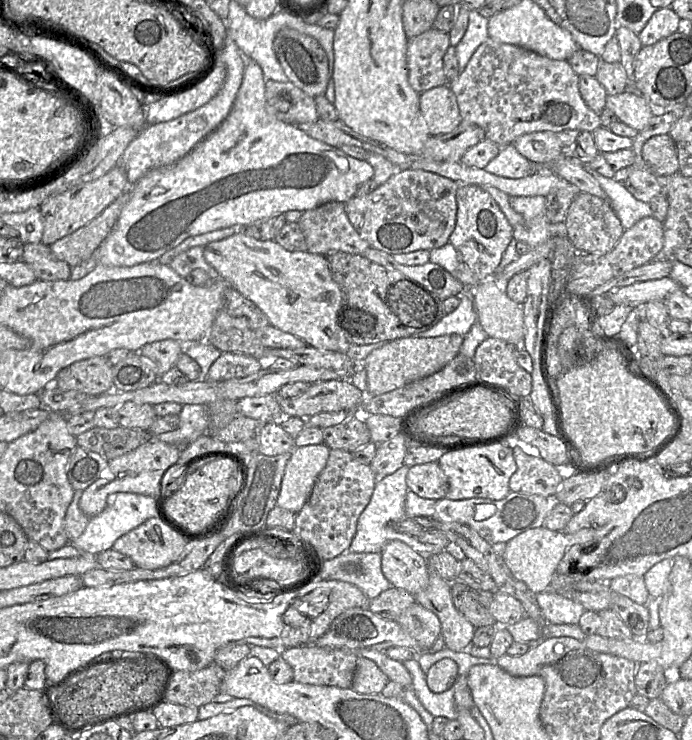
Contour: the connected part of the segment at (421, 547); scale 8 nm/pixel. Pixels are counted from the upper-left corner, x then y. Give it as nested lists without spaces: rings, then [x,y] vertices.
[[[402,465],[394,473],[382,479],[377,479],[371,499],[357,521],[356,534],[348,548],[348,552],[381,553],[384,545],[391,540],[402,541],[414,551],[424,556],[447,551],[445,547],[424,544],[417,537],[394,530],[394,524],[407,517],[405,512],[406,495],[408,492],[406,476],[409,469],[410,467]]]

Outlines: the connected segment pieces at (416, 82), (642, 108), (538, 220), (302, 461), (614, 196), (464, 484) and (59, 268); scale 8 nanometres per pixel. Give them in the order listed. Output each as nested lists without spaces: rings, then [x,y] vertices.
[[[434,27],[408,39],[408,81],[417,93],[447,84],[443,58],[449,46],[449,34]]]
[[[634,89],[607,95],[605,107],[612,110],[620,122],[637,131],[643,130],[648,125],[656,110]]]
[[[510,196],[509,203],[523,217],[521,224],[513,226],[512,238],[514,240],[524,242],[529,248],[534,248],[553,236],[554,226],[547,220],[544,196]]]
[[[324,443],[293,448],[284,470],[277,506],[294,514],[303,508],[327,464],[329,453],[330,448]]]
[[[587,167],[586,169],[606,193],[607,200],[624,230],[631,228],[640,219],[652,216],[649,204],[636,199],[624,187],[624,184],[620,184],[613,178],[607,178]]]
[[[496,443],[444,453],[438,460],[438,464],[446,475],[449,484],[445,498],[451,500],[470,498],[502,500],[505,498],[510,493],[510,477],[517,470],[513,457],[514,446],[514,443],[509,445]]]
[[[41,242],[24,244],[22,260],[33,269],[37,280],[57,281],[70,279],[71,266],[59,260],[50,247]]]

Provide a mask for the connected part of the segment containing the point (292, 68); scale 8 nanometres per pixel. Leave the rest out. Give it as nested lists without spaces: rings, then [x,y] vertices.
[[[283,28],[274,39],[273,49],[290,82],[311,97],[325,94],[330,80],[328,57],[315,38],[292,28]]]

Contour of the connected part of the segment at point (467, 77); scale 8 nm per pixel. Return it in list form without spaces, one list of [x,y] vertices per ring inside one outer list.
[[[490,37],[477,48],[465,70],[448,85],[456,97],[462,122],[483,128],[485,139],[495,142],[501,148],[512,144],[519,136],[532,132],[577,130],[591,133],[601,126],[600,115],[584,102],[579,91],[579,75],[567,60],[553,60]]]

